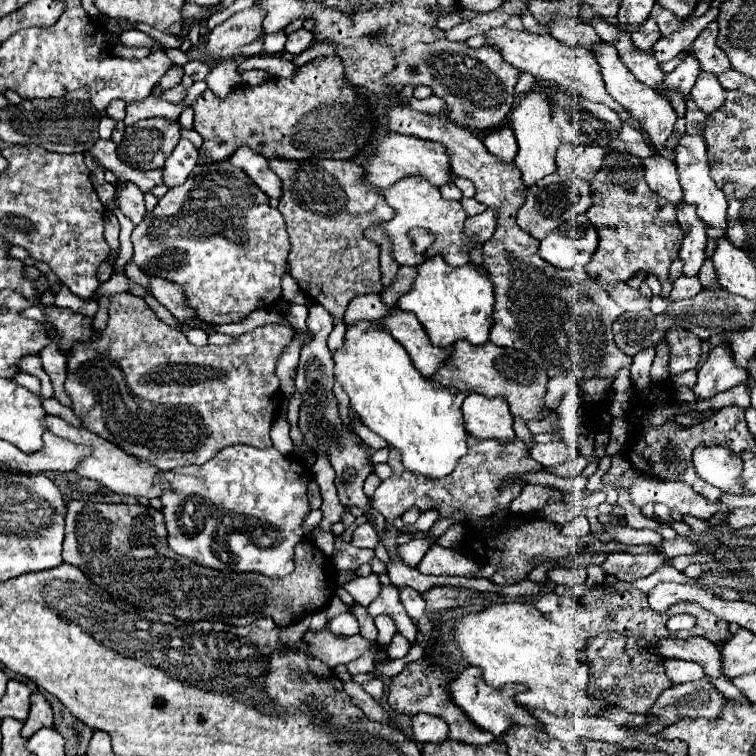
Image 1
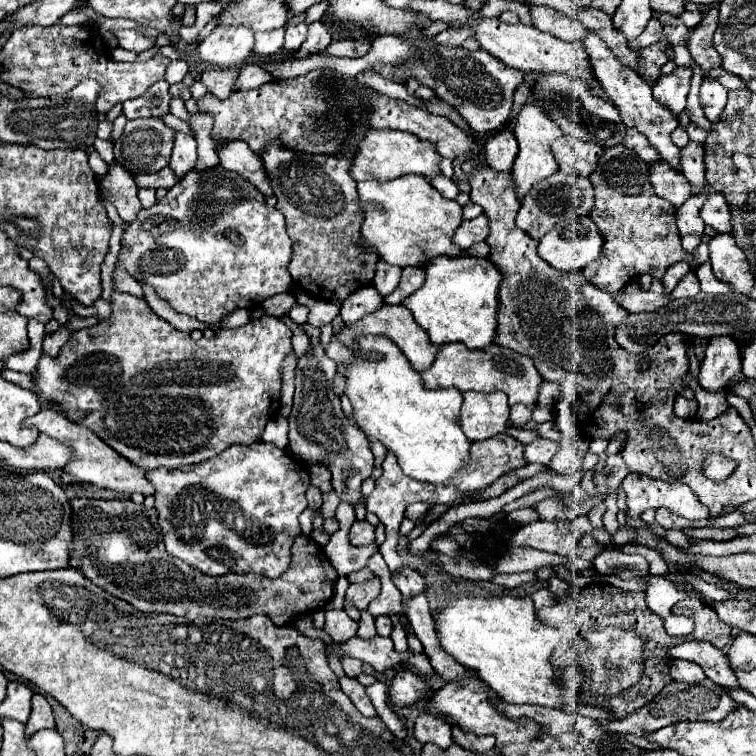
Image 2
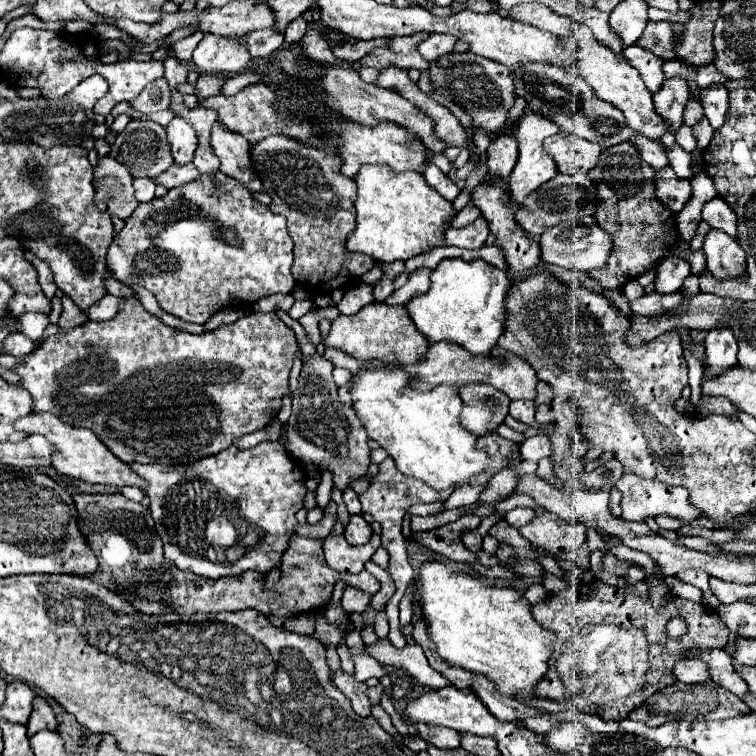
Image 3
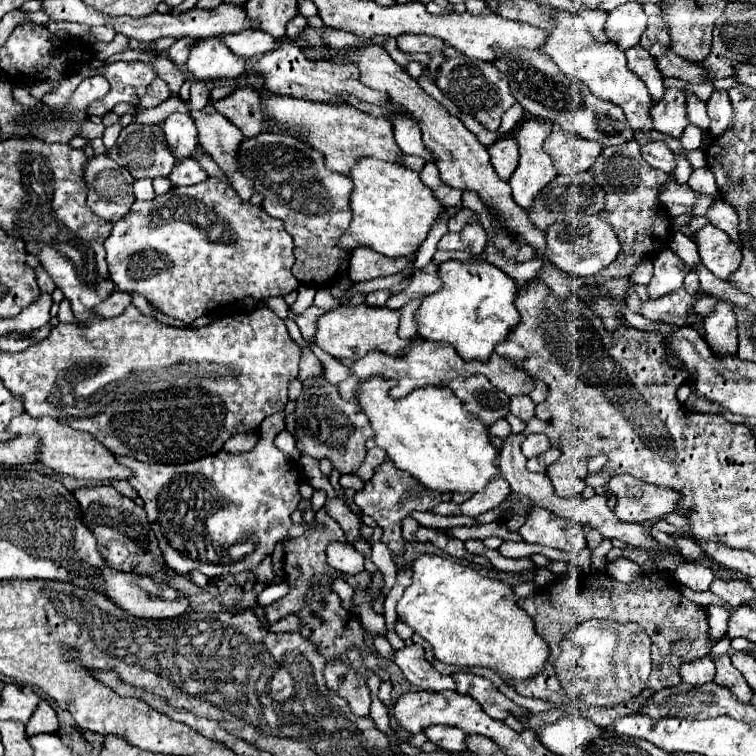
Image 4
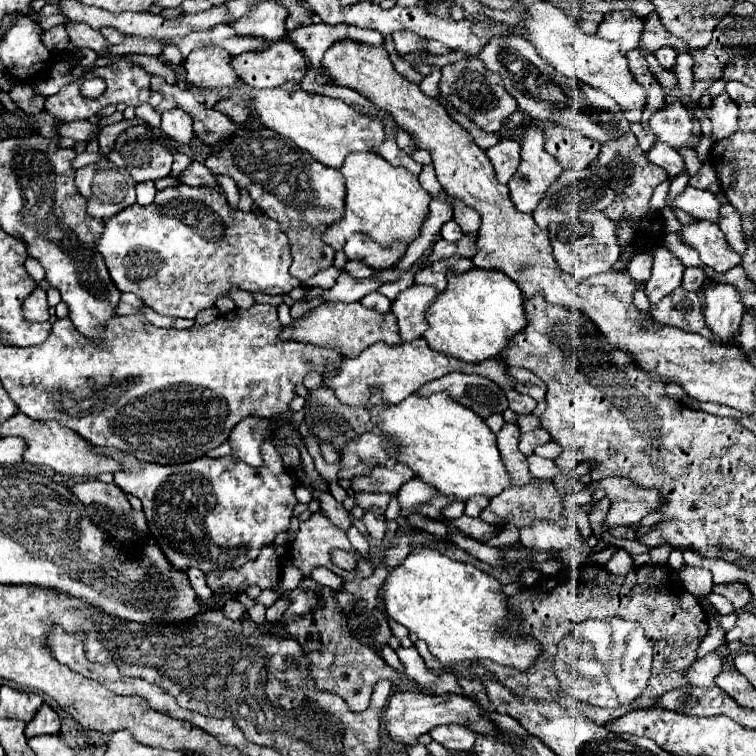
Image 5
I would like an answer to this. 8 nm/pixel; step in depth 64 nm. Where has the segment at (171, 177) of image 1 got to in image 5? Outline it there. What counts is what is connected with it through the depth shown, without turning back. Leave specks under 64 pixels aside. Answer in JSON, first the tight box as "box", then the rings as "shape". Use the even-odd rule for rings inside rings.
{"box":[160,108,194,144],"shape":[[[180,108],[162,112],[160,130],[162,130],[166,136],[170,136],[170,138],[174,138],[174,140],[178,140],[178,142],[182,142],[182,144],[188,144],[188,142],[192,140],[192,136],[194,136],[192,118],[190,118],[184,110],[180,110]]]}

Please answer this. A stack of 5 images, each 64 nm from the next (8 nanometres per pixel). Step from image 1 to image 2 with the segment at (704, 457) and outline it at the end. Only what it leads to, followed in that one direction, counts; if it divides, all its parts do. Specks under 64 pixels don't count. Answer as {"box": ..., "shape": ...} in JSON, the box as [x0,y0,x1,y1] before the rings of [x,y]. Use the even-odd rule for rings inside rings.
{"box":[704,456,736,480],"shape":[[[710,456],[704,464],[704,474],[712,480],[726,480],[734,470],[734,466],[736,466],[734,460],[728,460],[722,456]]]}

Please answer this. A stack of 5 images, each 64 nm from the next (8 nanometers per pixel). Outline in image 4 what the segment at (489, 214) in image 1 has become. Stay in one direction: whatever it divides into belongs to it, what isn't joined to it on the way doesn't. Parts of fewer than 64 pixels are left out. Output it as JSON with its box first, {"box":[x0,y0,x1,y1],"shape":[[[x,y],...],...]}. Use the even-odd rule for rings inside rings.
{"box":[438,224,486,256],"shape":[[[480,224],[464,226],[460,234],[446,234],[438,242],[438,250],[462,250],[472,256],[480,256],[486,246],[486,232]]]}

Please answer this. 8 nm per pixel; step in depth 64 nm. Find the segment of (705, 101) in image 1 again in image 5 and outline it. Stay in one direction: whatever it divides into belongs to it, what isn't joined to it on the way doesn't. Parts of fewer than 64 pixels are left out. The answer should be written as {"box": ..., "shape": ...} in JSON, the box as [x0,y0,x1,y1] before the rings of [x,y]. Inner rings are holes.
{"box":[712,92,740,140],"shape":[[[726,92],[716,96],[712,100],[712,138],[714,140],[724,140],[730,138],[738,130],[738,114],[740,108],[730,100]]]}

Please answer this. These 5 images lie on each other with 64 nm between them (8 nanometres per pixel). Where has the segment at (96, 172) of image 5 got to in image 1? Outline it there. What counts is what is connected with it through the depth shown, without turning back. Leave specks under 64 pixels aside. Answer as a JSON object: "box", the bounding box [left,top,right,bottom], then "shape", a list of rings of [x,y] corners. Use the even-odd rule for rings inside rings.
{"box":[116,180,146,224],"shape":[[[118,180],[116,182],[116,204],[118,204],[118,210],[126,218],[130,218],[134,224],[140,224],[146,208],[144,208],[142,190],[138,190],[136,184],[128,180]]]}

